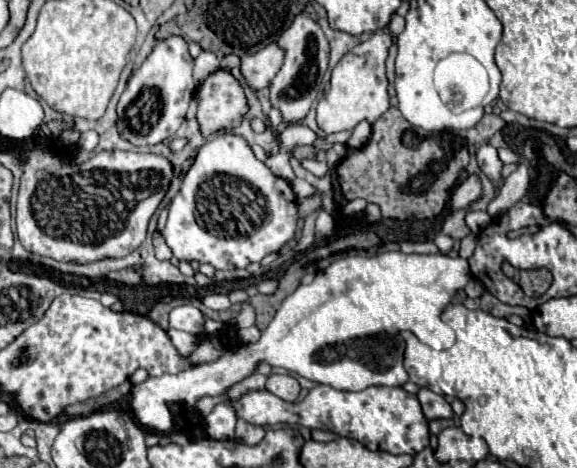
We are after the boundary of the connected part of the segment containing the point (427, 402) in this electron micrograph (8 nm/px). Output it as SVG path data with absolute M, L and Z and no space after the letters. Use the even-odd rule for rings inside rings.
M421 389L419 393L417 393L417 397L419 397L419 403L421 403L421 407L423 407L423 415L431 421L431 419L449 419L449 417L453 417L453 409L451 409L451 405L445 401L445 397L443 395L439 395L439 393L433 393L431 389Z

